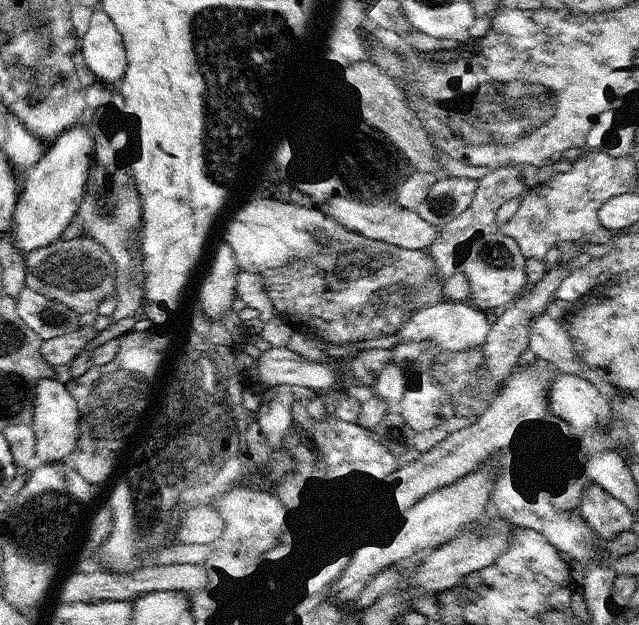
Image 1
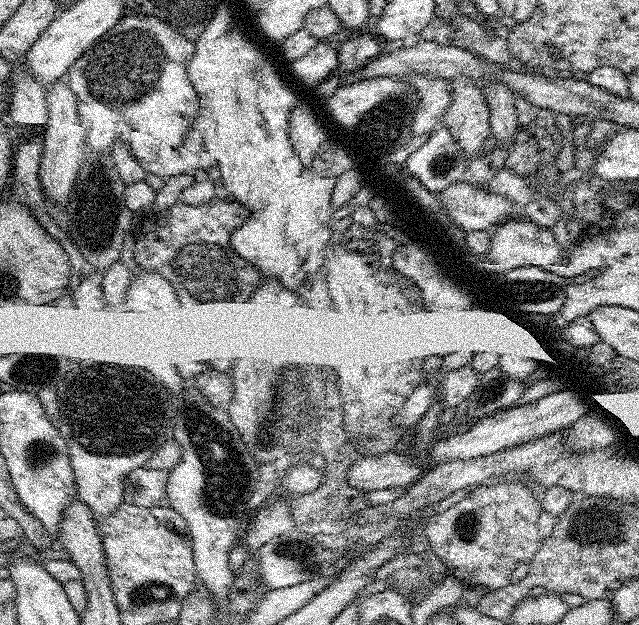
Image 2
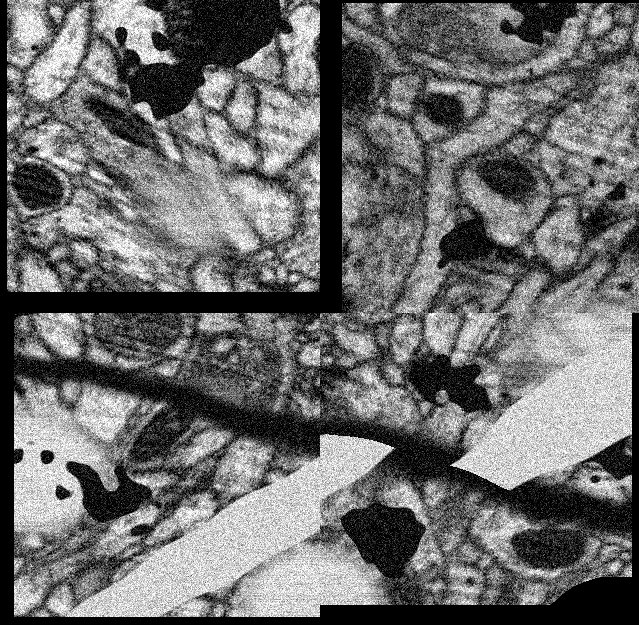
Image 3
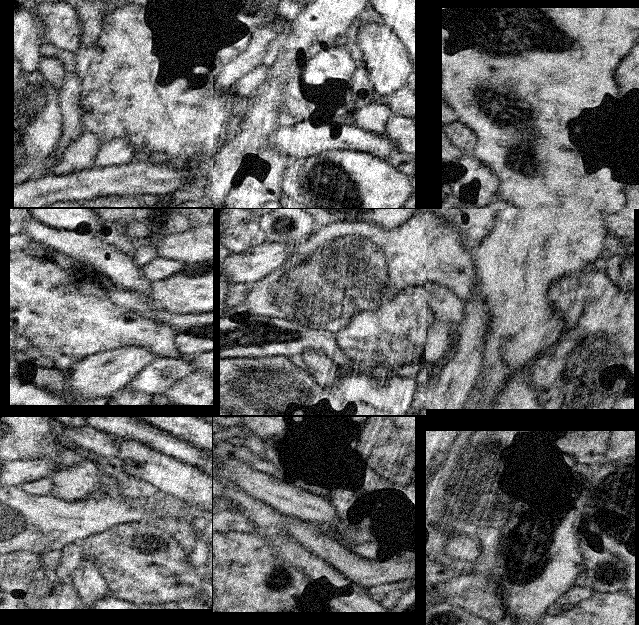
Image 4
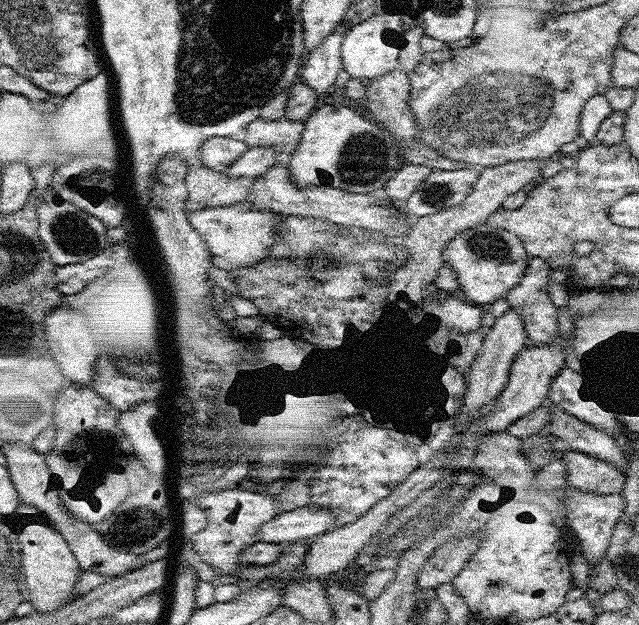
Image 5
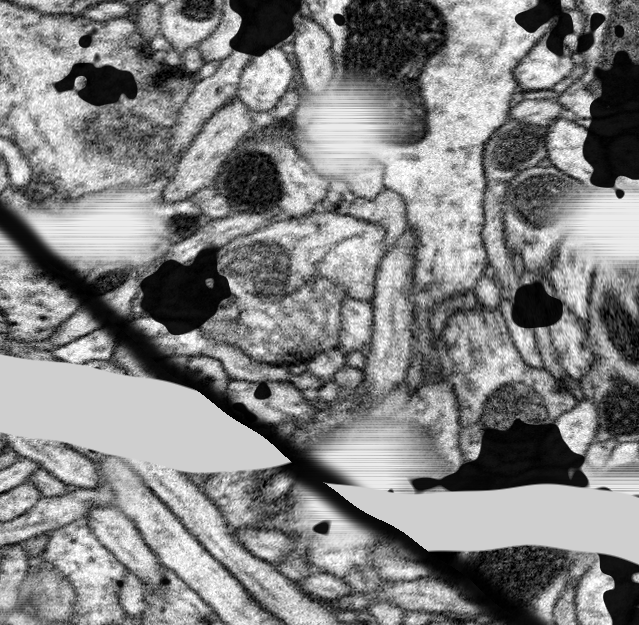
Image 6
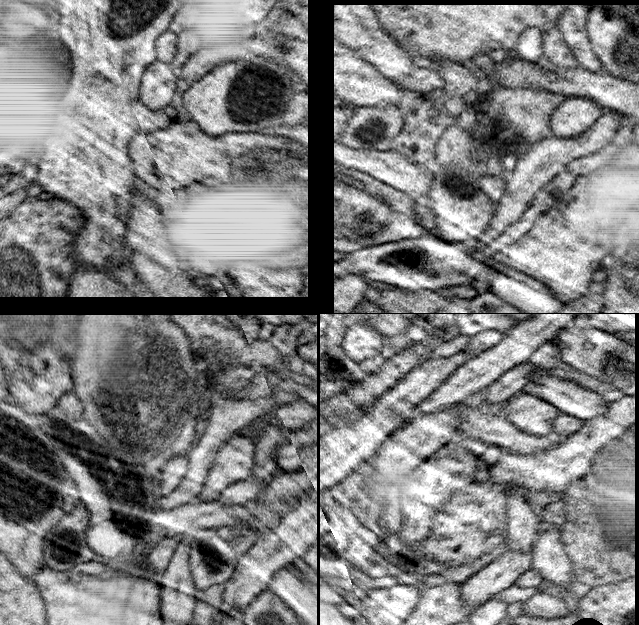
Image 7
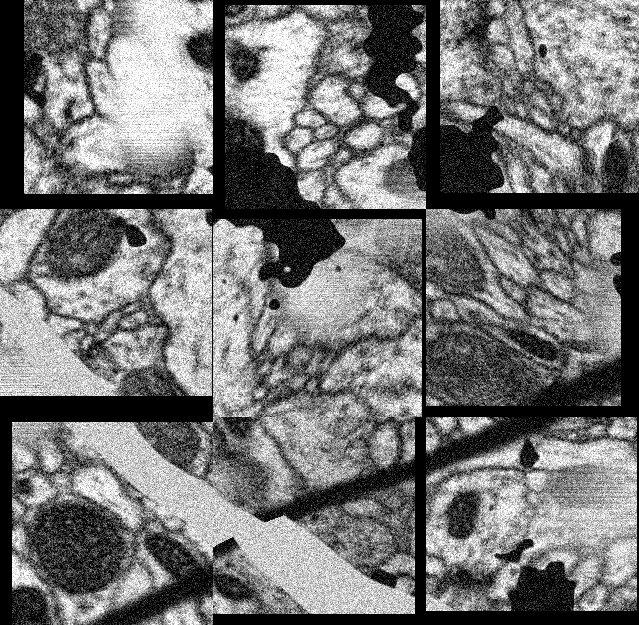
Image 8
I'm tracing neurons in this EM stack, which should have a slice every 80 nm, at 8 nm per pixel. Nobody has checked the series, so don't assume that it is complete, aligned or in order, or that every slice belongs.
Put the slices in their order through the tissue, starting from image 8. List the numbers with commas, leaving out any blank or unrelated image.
8, 2, 4, 7, 6, 1, 5, 3

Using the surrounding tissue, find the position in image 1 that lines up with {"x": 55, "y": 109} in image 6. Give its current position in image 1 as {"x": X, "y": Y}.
{"x": 568, "y": 90}

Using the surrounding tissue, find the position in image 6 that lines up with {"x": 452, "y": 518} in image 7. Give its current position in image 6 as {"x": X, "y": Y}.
{"x": 69, "y": 587}

